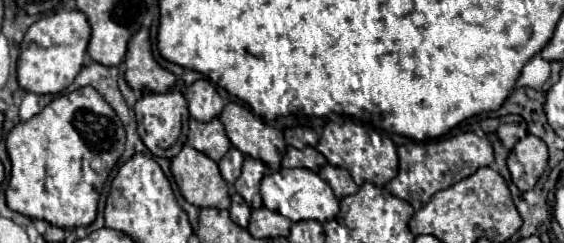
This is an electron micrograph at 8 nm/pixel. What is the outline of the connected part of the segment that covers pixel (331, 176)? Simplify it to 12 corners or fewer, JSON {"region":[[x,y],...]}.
{"region":[[321,167],[319,177],[329,183],[337,199],[357,193],[349,171]]}

